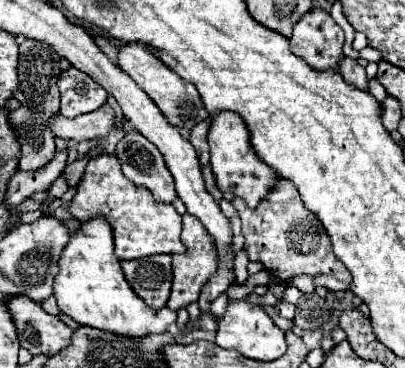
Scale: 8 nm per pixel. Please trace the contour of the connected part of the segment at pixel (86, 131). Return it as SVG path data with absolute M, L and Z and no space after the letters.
M108 103L88 115L78 115L74 119L64 117L62 113L56 113L52 117L52 133L56 137L72 141L104 137L112 127L114 127L114 111Z

